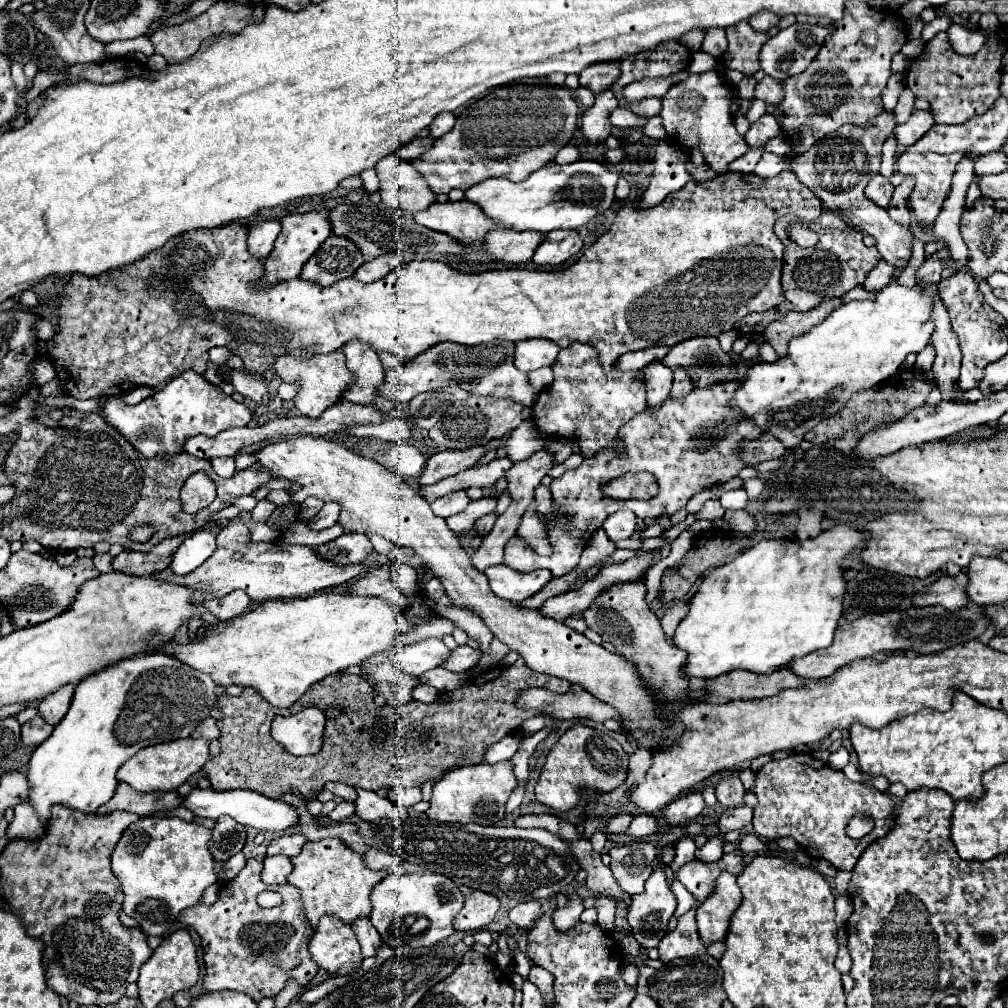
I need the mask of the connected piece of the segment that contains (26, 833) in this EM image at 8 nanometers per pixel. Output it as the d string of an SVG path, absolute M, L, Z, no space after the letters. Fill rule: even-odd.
M29 802L15 806L15 818L7 828L7 840L15 840L15 838L39 840L39 836L43 836L43 832L45 832L45 828L39 822L39 818Z

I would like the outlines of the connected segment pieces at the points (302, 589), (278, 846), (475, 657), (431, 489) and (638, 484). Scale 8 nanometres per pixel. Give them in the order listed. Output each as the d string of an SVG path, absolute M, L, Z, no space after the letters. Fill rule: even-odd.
M233 518L219 534L217 534L217 552L201 564L195 572L187 576L163 576L167 582L183 584L195 590L195 604L203 604L207 598L223 598L233 590L245 590L251 600L265 602L275 598L301 598L311 596L313 592L339 586L343 582L359 576L361 564L335 566L323 558L319 558L309 546L289 546L289 544L271 544L271 542L253 542L247 534L247 526ZM231 552L239 552L233 556Z
M291 834L291 836L281 836L275 838L269 846L267 846L267 856L275 856L275 854L283 854L283 856L297 856L303 848L303 844L307 842L307 838L303 834Z
M465 644L465 646L457 646L457 648L451 652L449 660L443 664L443 668L451 670L451 672L467 672L467 670L471 670L473 666L477 666L479 658L481 658L481 652L479 652L479 650L467 646L467 644Z
M495 458L493 462L485 464L485 466L479 466L479 468L469 468L469 470L463 470L451 478L445 478L437 484L431 484L431 486L419 486L419 494L427 500L427 502L433 502L449 492L455 492L455 490L465 490L465 488L471 488L471 486L495 486L495 482L505 476L505 472L511 468L511 460L507 458Z
M647 472L641 474L625 474L619 480L613 480L603 486L605 496L609 498L637 498L637 500L647 500L653 498L657 492L655 478Z

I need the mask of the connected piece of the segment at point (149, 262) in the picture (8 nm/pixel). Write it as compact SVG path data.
M785 170L779 176L769 179L760 178L755 174L725 172L725 174L717 174L713 180L701 182L701 184L699 182L691 182L691 204L695 204L695 208L689 208L687 204L673 204L669 200L665 200L659 206L649 208L649 210L641 210L641 208L635 208L635 206L621 206L619 212L617 212L615 224L605 234L601 234L595 240L595 244L591 244L585 250L585 254L575 264L571 264L565 270L507 268L507 270L485 270L485 272L477 272L477 274L461 274L461 272L457 272L457 270L453 270L447 264L437 262L437 260L413 260L409 264L401 264L399 268L395 268L393 272L389 272L387 276L383 276L377 282L365 284L365 282L359 282L355 278L343 278L343 280L335 282L329 288L321 288L321 286L305 282L301 278L279 282L279 284L275 284L271 288L255 288L257 282L263 278L265 266L263 266L261 260L253 258L247 252L247 228L245 226L241 226L237 222L231 222L231 224L225 224L225 226L219 226L219 228L211 228L211 230L189 230L185 234L179 234L179 236L173 236L171 240L167 240L159 250L147 254L145 260L137 260L137 262L127 264L123 268L113 268L109 272L103 272L103 274L91 276L91 278L87 278L83 274L73 274L71 280L65 284L63 292L59 294L59 302L61 302L61 306L59 306L59 324L57 324L59 330L49 340L49 342L53 342L53 348L51 348L49 356L51 356L51 362L55 364L57 378L61 382L63 392L73 396L73 398L77 398L77 400L105 398L105 396L123 396L123 390L127 394L129 390L133 390L137 386L151 386L151 388L155 386L159 390L159 388L163 388L169 382L169 378L179 376L185 370L193 370L197 374L203 374L205 372L205 364L207 364L207 352L213 346L225 346L225 348L231 350L231 354L239 356L243 360L245 372L263 374L265 370L271 368L271 364L279 356L289 354L289 356L295 356L295 358L303 358L307 354L327 354L327 352L335 352L335 350L343 348L349 340L361 340L363 344L369 344L377 352L379 350L393 352L395 356L399 356L405 362L413 360L415 356L423 354L427 348L431 348L431 346L435 346L439 342L455 342L455 344L463 344L463 346L479 346L479 344L487 344L491 340L521 342L521 340L529 340L529 338L545 338L545 340L555 342L561 348L567 348L571 342L577 340L577 342L591 342L599 350L599 354L601 354L603 370L609 372L615 360L621 354L625 354L625 352L635 352L635 350L643 350L643 348L651 348L651 346L675 346L675 344L679 344L679 342L683 342L687 338L695 338L695 336L719 336L721 332L733 330L735 322L741 320L743 316L747 316L751 312L765 312L765 310L771 310L771 308L779 306L783 302L783 288L781 288L783 244L775 236L773 224L775 224L775 220L779 216L785 216L785 214L795 214L795 216L801 216L805 220L813 220L813 218L817 218L823 212L819 198L805 184L801 184L797 180L797 176L793 172L789 172L789 170Z

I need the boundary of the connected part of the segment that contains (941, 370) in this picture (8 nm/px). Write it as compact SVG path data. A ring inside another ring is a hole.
M935 296L935 308L933 308L931 318L935 322L935 334L931 338L931 344L937 350L937 358L933 364L933 376L935 376L935 382L939 384L943 400L975 402L979 400L979 396L989 397L990 394L983 393L979 388L965 391L959 396L957 378L959 378L959 366L961 366L961 350L951 330L951 324L949 324L949 312L939 296Z

